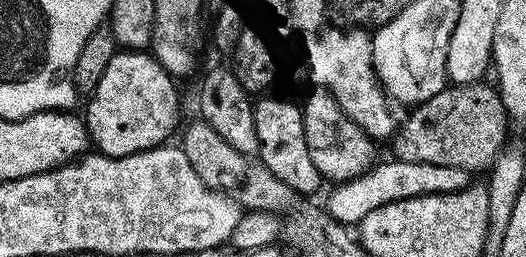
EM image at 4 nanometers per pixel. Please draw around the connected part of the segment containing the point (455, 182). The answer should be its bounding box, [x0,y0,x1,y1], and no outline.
[325,158,471,226]

